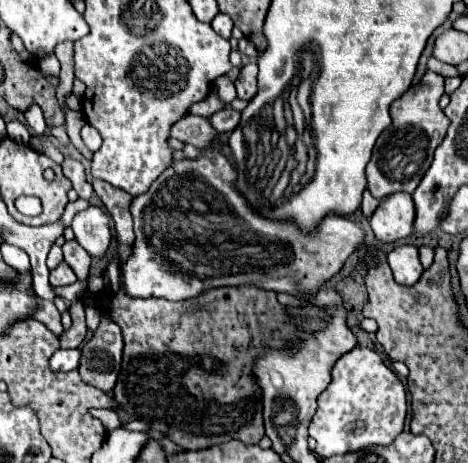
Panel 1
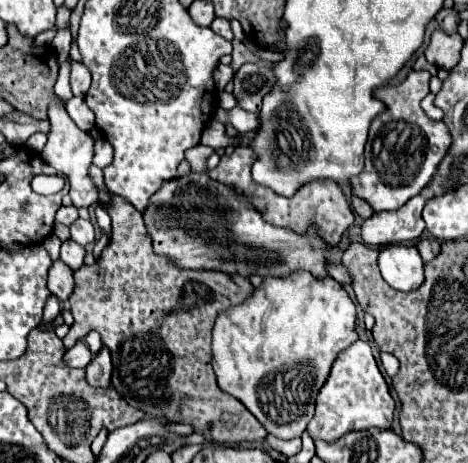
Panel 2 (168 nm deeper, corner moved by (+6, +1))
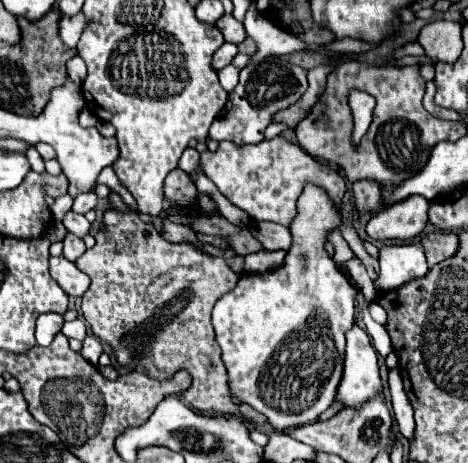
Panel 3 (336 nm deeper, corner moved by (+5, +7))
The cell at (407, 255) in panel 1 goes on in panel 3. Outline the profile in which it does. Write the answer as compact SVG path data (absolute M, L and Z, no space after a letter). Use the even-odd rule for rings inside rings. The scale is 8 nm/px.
M422 244L384 246L380 248L380 276L374 282L376 290L390 292L402 284L426 276L426 256Z

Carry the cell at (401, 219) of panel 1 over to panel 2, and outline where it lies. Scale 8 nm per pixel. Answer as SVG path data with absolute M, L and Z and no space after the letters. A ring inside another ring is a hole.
M417 194L393 212L375 212L361 226L363 242L371 246L383 246L417 238L425 230L425 222L421 218L423 206L425 200Z

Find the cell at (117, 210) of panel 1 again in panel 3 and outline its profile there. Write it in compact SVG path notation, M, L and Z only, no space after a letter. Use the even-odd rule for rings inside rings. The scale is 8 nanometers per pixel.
M108 210L104 212L102 224L104 224L104 230L94 234L96 244L76 260L76 266L92 278L88 292L82 296L82 312L94 336L98 336L102 342L108 342L112 346L116 362L120 366L126 366L138 372L150 372L150 376L158 376L158 380L164 380L166 376L174 376L178 368L186 368L192 374L194 382L182 394L182 400L190 408L202 414L212 414L212 412L222 416L238 414L250 422L264 424L266 418L254 412L248 404L236 406L232 402L228 374L220 360L220 346L214 338L214 326L210 320L212 306L216 304L216 300L226 292L230 292L236 286L240 276L234 274L228 268L226 260L220 256L206 256L186 242L172 244L164 240L156 232L156 228L148 222L142 222L138 214Z

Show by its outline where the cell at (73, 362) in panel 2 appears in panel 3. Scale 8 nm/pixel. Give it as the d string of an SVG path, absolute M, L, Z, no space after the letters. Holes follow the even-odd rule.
M86 336L82 354L84 354L84 358L86 358L88 362L92 362L92 364L98 362L98 358L100 358L100 354L102 354L102 346L100 346L100 342L96 340L96 336Z

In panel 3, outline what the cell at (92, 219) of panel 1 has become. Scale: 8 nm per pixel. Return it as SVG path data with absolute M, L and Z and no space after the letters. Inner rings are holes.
M68 212L66 216L64 216L64 226L66 226L66 230L68 232L72 232L72 234L76 234L76 236L84 236L84 234L88 234L90 232L90 222L86 220L86 216L84 214L76 214L76 212Z

